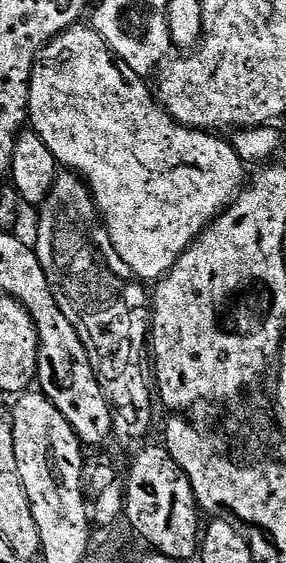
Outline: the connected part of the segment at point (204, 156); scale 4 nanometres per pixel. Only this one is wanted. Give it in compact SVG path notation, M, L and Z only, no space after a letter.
M78 22L66 32L61 32L53 37L41 50L36 64L33 65L33 73L29 79L29 119L33 131L44 142L55 157L59 157L59 164L62 169L76 173L84 181L86 187L97 205L100 218L104 223L105 230L109 232L110 240L121 262L126 265L138 281L150 280L156 282L169 273L175 266L177 259L186 252L190 244L209 227L210 223L217 219L230 204L233 203L238 192L241 191L247 180L247 164L241 160L239 154L233 149L228 139L220 140L220 135L209 130L200 128L185 128L179 121L174 120L160 103L155 99L154 93L146 81L131 66L122 64L120 59L109 48L109 43L101 37L96 28L86 26Z

